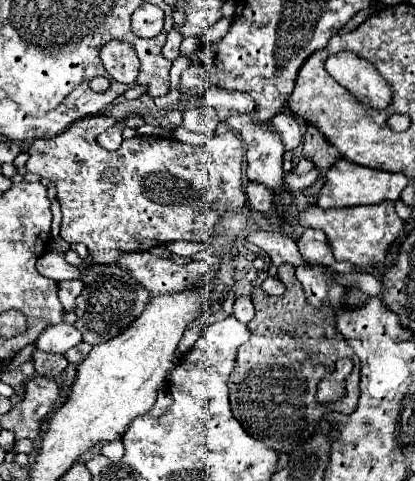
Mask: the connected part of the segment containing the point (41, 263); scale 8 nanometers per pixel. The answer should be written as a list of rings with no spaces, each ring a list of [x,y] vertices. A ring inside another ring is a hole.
[[[50,250],[44,256],[40,256],[36,262],[36,268],[42,276],[52,280],[74,280],[80,276],[80,268],[68,264],[64,260],[64,254],[58,250]]]

